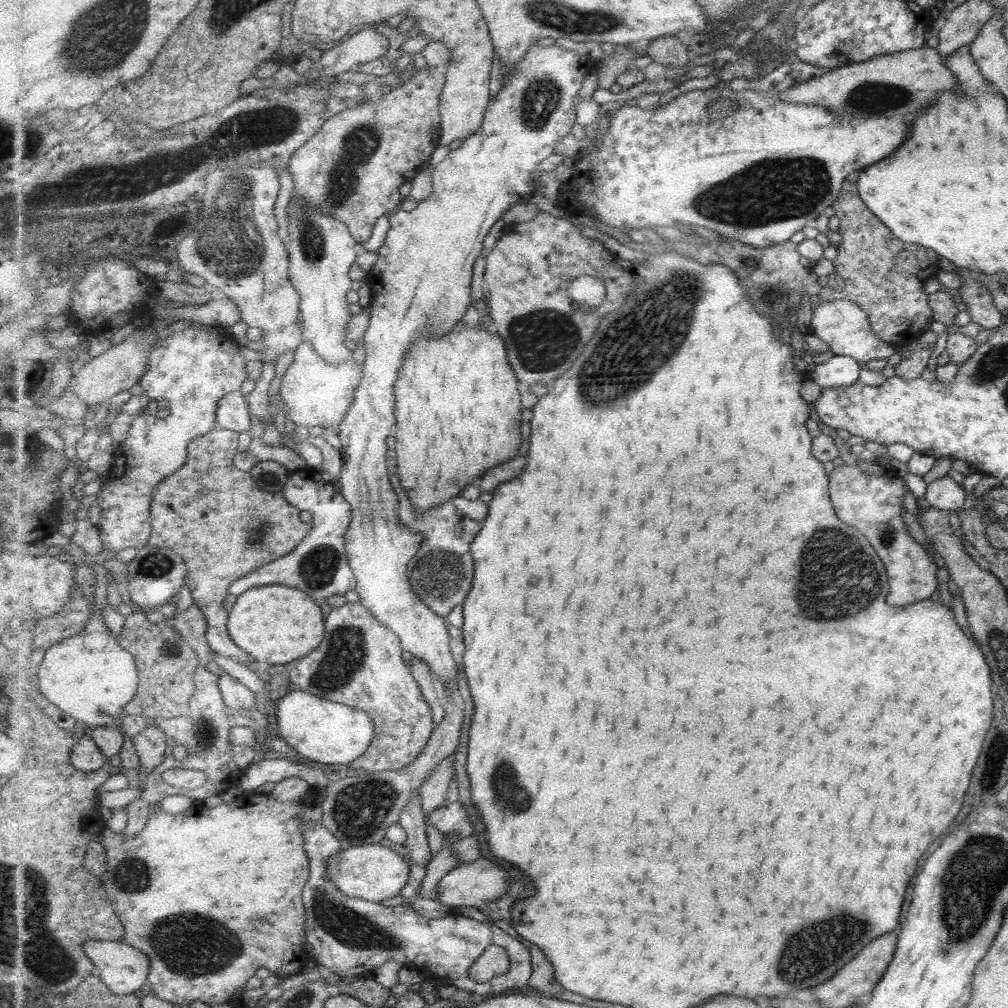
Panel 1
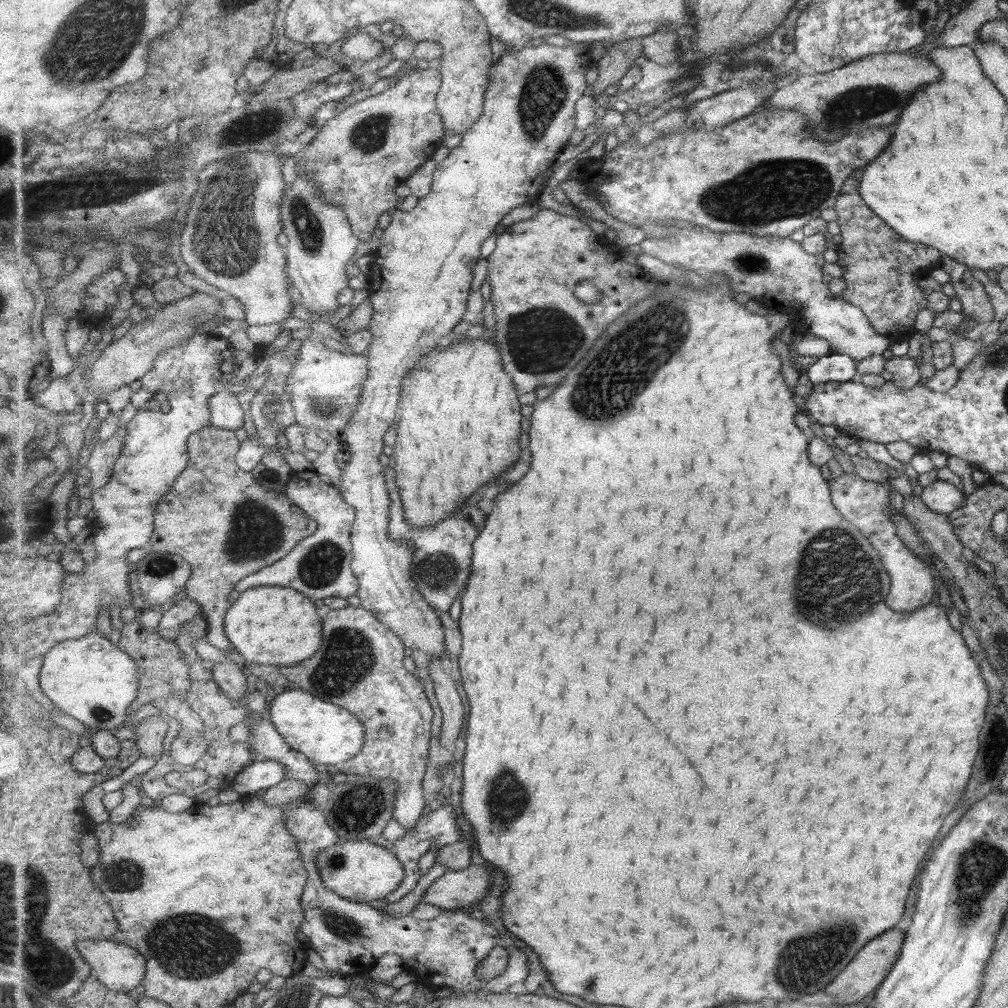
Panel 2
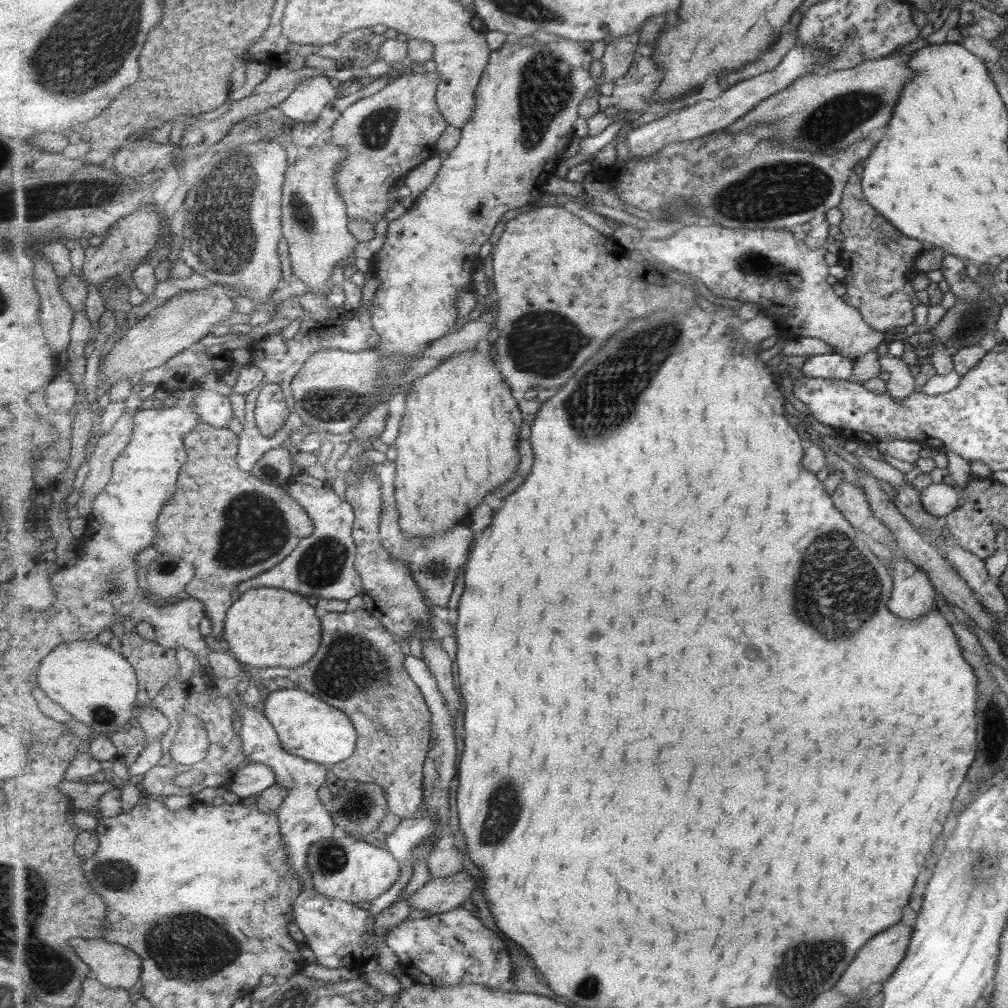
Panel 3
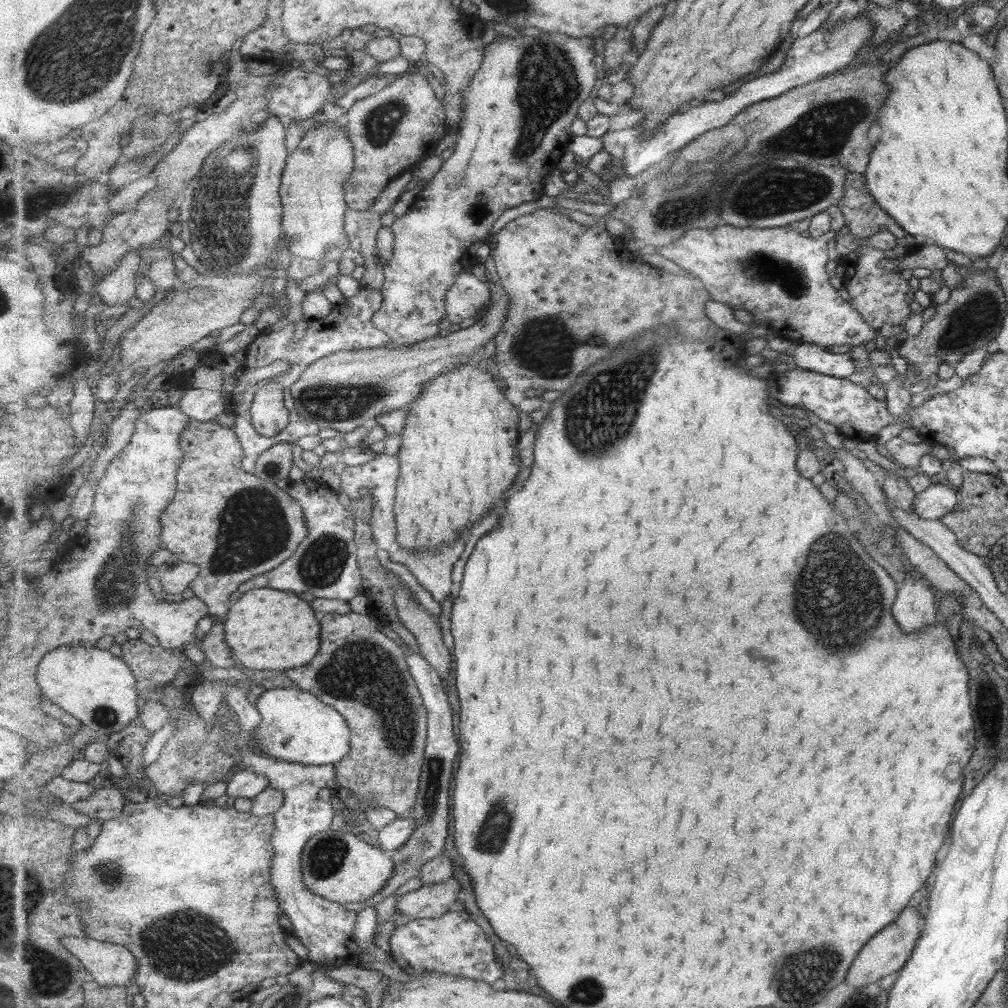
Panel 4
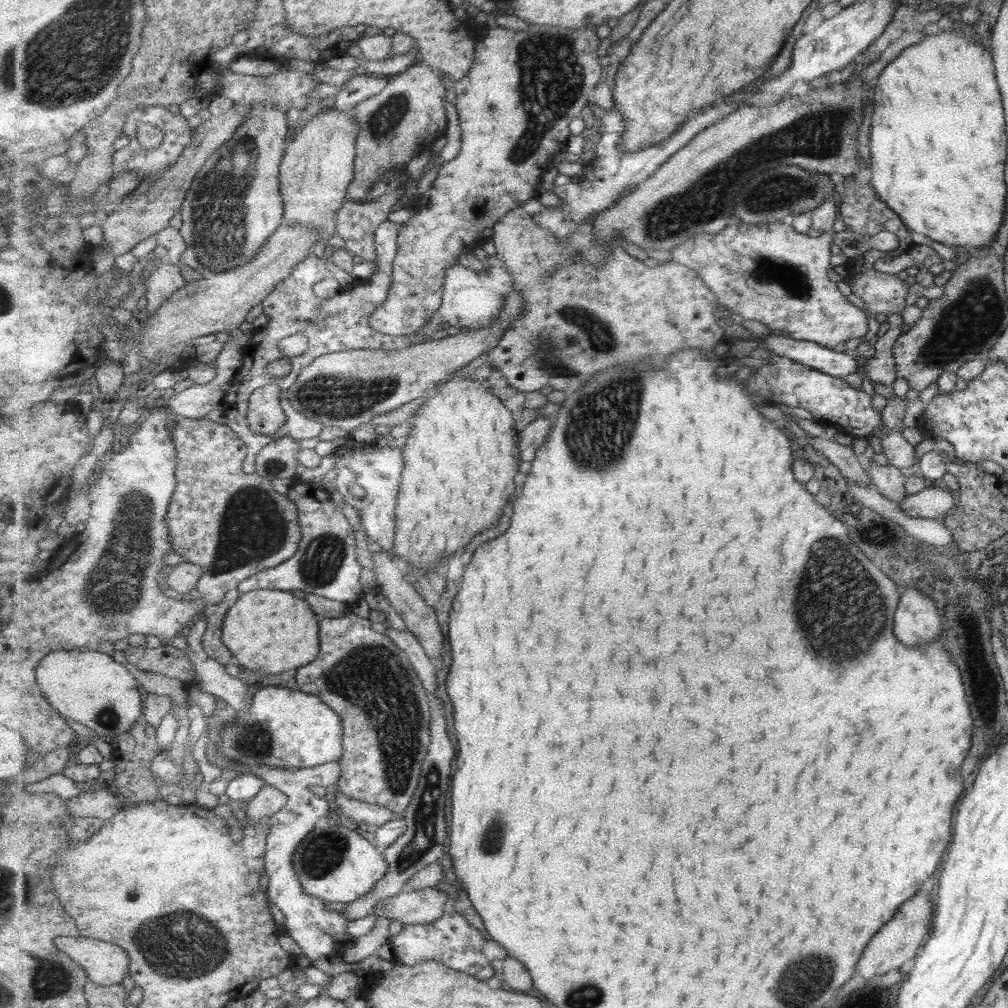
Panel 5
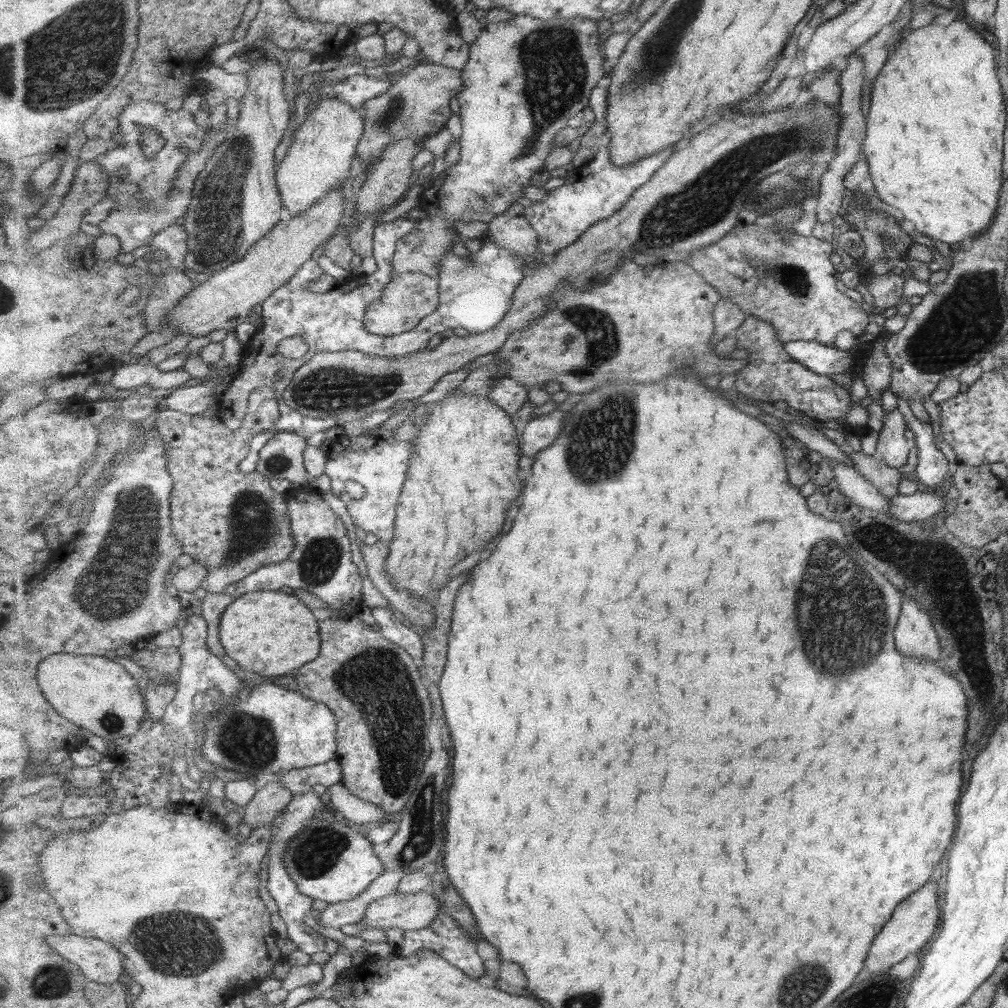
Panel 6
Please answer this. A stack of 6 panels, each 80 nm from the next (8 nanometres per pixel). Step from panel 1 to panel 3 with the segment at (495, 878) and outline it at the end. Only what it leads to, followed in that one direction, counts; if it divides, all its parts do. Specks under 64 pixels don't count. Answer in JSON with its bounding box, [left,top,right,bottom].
[408,870,477,915]

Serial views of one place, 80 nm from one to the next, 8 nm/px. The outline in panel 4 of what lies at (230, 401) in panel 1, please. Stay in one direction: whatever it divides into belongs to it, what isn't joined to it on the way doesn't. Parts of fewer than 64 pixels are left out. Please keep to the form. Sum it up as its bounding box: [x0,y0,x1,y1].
[175,388,227,422]

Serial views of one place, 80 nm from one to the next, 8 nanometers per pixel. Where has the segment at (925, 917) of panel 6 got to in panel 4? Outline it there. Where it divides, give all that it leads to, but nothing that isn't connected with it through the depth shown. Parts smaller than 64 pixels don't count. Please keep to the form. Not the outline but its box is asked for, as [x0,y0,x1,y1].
[845,903,921,990]

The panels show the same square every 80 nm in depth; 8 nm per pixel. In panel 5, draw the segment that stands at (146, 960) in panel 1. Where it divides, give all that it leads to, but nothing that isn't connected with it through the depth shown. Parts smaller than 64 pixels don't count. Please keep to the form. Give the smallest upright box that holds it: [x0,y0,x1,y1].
[55,936,132,986]

